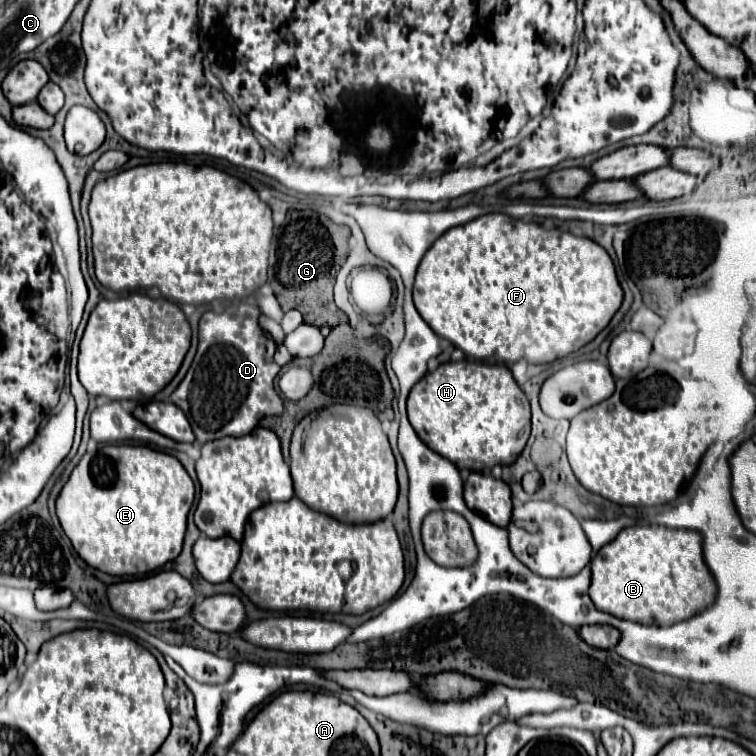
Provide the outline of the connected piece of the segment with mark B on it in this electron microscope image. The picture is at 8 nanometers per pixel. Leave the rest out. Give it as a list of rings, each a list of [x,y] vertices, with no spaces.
[[[634,525],[622,529],[590,563],[592,603],[614,617],[646,625],[670,625],[706,609],[716,597],[716,581],[702,557],[702,535],[690,529]]]

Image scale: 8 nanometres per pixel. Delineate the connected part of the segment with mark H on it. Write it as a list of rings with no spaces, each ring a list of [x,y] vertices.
[[[474,359],[442,363],[436,371],[426,373],[408,395],[408,419],[418,437],[458,469],[468,467],[476,471],[494,465],[510,465],[518,459],[530,437],[530,404],[510,369]]]

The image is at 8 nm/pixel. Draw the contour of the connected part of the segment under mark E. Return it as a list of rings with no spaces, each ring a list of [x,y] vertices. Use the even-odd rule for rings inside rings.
[[[104,445],[94,455],[86,453],[80,459],[80,463],[76,465],[76,469],[72,471],[68,483],[62,487],[62,491],[60,491],[58,499],[56,499],[56,515],[60,519],[60,525],[62,525],[64,533],[72,541],[74,549],[78,551],[78,555],[90,567],[100,569],[100,571],[104,571],[108,575],[116,575],[116,577],[122,577],[122,575],[146,575],[146,573],[152,573],[158,567],[174,561],[180,555],[182,541],[184,541],[184,533],[186,533],[186,521],[188,521],[188,513],[190,513],[192,501],[194,501],[194,483],[192,483],[190,475],[186,473],[186,469],[182,467],[182,463],[176,457],[166,455],[166,453],[160,453],[160,451],[154,451],[150,447],[142,447],[142,445]]]

